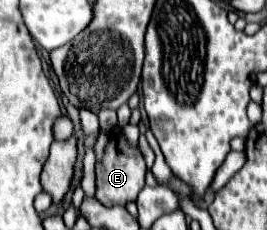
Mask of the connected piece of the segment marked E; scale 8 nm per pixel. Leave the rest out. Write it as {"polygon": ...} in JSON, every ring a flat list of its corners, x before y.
{"polygon":[[121,129,109,133,109,141,105,145,103,159,95,165,95,175,97,175,97,191,95,197,107,205,127,205,129,201,135,201,139,191,145,187,145,159,139,147,131,145]]}

